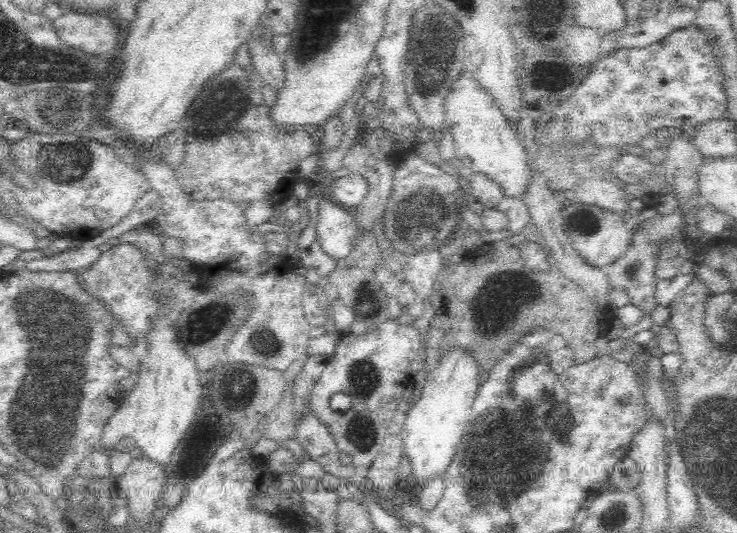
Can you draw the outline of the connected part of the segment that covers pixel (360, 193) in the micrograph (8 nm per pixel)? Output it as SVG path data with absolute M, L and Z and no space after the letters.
M340 173L330 186L330 197L338 205L352 210L368 196L368 182L362 173Z

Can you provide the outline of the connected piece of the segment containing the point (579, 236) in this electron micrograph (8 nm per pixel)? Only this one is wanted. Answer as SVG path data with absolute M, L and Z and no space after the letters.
M571 203L563 205L561 215L572 246L590 267L612 265L630 245L631 232L626 229L623 214L604 210L593 204Z

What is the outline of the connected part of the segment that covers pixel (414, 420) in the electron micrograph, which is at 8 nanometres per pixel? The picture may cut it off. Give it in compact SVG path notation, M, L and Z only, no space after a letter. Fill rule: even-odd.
M454 347L427 373L426 384L418 390L402 429L403 454L412 466L409 480L418 488L429 483L434 475L444 474L452 462L466 424L470 422L470 408L479 389L478 370L480 367L474 356L462 347Z

